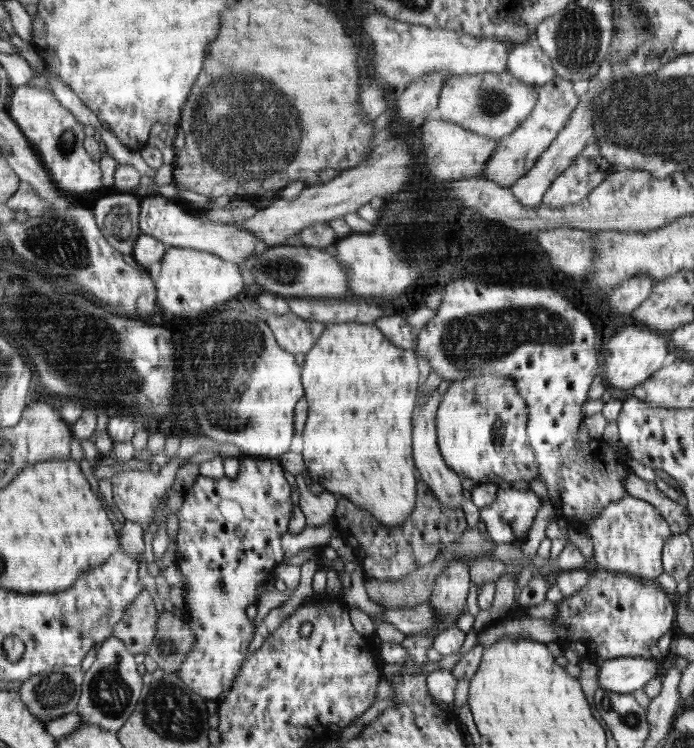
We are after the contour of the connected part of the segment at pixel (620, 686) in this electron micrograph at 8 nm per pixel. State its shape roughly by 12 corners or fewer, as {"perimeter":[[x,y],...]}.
{"perimeter":[[650,657],[606,659],[599,689],[634,694],[662,673]]}

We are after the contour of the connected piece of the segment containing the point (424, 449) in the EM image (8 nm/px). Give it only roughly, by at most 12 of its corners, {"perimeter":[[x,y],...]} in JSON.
{"perimeter":[[440,392],[413,412],[420,478],[446,508],[465,502],[460,474],[437,443]]}

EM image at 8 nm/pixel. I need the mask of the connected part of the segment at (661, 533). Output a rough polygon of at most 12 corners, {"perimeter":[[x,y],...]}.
{"perimeter":[[637,496],[608,503],[587,528],[598,568],[664,572],[672,529]]}

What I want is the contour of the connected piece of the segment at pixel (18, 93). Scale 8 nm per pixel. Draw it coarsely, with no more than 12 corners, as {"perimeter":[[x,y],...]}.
{"perimeter":[[23,85],[9,116],[54,184],[81,196],[102,170],[84,124],[53,92]]}

